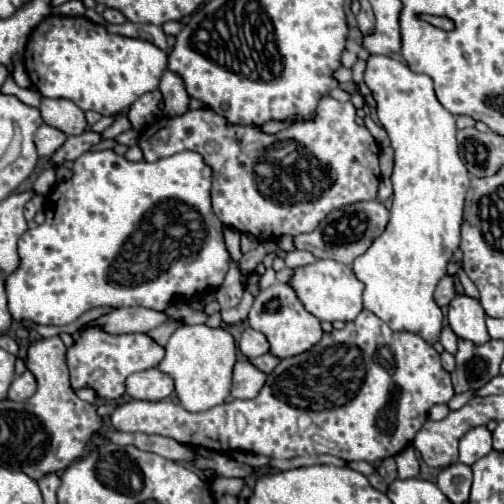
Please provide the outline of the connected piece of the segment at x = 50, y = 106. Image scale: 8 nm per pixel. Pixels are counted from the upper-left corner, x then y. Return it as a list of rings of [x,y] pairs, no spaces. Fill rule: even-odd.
[[[41,98],[39,112],[43,116],[43,122],[65,132],[67,136],[79,136],[87,130],[87,120],[85,114],[75,102],[71,100],[51,100],[51,98]]]

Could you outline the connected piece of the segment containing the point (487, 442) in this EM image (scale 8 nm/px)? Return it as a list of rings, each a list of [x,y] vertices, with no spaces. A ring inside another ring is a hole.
[[[485,426],[469,430],[459,442],[459,460],[467,466],[475,464],[479,458],[487,456],[493,450],[491,432]]]

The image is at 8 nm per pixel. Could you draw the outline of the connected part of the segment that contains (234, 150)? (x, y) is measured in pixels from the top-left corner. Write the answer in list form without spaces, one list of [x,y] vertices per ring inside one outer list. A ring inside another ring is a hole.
[[[321,98],[311,120],[299,120],[277,134],[265,134],[255,124],[229,124],[227,118],[215,114],[211,108],[189,110],[183,116],[165,116],[159,122],[155,122],[155,126],[143,130],[139,146],[147,162],[155,162],[183,150],[201,154],[207,166],[213,170],[211,200],[217,218],[229,228],[255,236],[259,242],[277,240],[285,234],[297,236],[303,232],[311,232],[335,208],[361,200],[377,200],[381,176],[379,144],[365,126],[359,126],[355,122],[355,106],[351,102]]]

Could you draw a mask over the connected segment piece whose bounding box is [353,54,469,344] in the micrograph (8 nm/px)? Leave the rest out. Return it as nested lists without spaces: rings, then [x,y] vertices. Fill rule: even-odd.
[[[391,56],[367,58],[363,72],[363,82],[371,90],[371,96],[377,102],[377,118],[387,130],[391,146],[395,150],[395,168],[391,174],[393,182],[393,206],[391,218],[385,232],[371,244],[371,248],[353,262],[355,276],[365,284],[363,290],[363,308],[373,312],[377,318],[389,324],[391,330],[407,330],[419,334],[429,344],[439,340],[443,314],[433,300],[433,290],[437,282],[445,276],[447,262],[451,254],[459,248],[459,226],[463,220],[463,200],[469,188],[469,174],[463,166],[455,142],[455,118],[447,112],[435,92],[433,80],[425,74],[413,72],[407,64]]]

